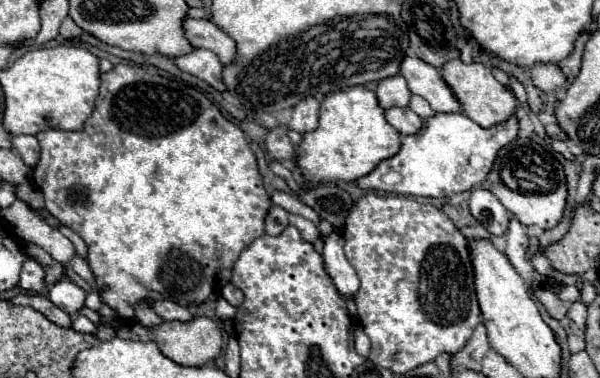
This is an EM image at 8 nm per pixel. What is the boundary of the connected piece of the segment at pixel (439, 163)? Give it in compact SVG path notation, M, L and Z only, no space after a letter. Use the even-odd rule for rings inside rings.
M436 113L424 119L422 129L416 135L402 137L402 147L394 157L384 159L378 167L356 183L362 189L378 189L398 195L422 195L422 197L448 197L462 193L482 183L492 169L498 151L518 137L518 117L512 115L500 125L488 129L476 125L466 115Z

